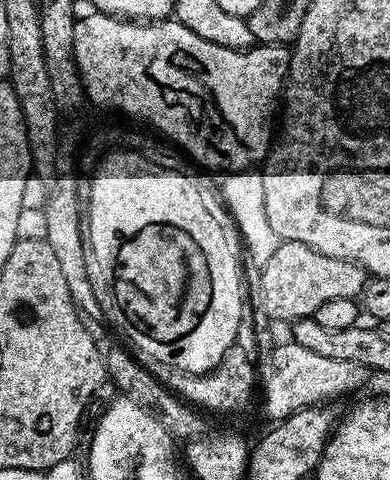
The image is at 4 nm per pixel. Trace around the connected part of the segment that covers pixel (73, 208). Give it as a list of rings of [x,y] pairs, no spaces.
[[[73,173],[61,176],[49,197],[49,201],[45,203],[44,208],[47,213],[46,240],[48,244],[51,245],[51,249],[54,250],[55,257],[59,259],[59,265],[62,266],[67,287],[72,291],[73,302],[86,318],[90,320],[92,320],[91,318],[98,318],[100,320],[103,312],[99,303],[99,295],[95,283],[94,289],[91,281],[92,274],[85,244],[85,233],[79,225],[79,203],[76,179],[77,176]]]

